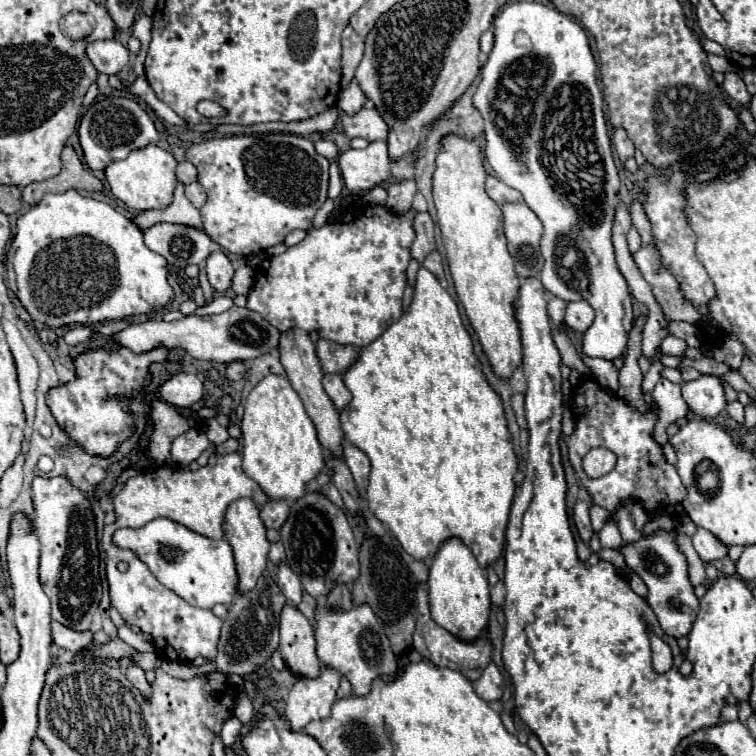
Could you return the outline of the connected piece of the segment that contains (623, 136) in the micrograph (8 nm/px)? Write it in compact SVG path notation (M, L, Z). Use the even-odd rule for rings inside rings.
M615 130L613 132L613 144L615 144L615 150L617 150L617 156L621 162L625 162L627 158L633 158L635 156L635 146L633 142L627 138L627 132L625 130Z

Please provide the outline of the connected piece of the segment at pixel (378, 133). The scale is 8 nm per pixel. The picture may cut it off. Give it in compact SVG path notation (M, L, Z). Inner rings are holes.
M361 110L357 116L347 116L345 112L341 114L341 124L345 134L349 138L365 138L369 142L375 140L387 140L389 136L389 126L381 118L377 110Z

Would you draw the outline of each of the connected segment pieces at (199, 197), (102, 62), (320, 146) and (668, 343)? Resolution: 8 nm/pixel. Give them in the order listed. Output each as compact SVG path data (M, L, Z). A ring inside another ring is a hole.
M191 182L185 186L185 196L193 202L195 208L201 208L205 204L205 190L201 188L199 182Z
M99 40L87 46L87 56L101 74L119 74L129 62L129 50L117 40Z
M319 140L319 142L315 142L315 150L317 150L321 156L325 156L327 160L337 158L337 154L339 154L337 144L331 142L331 140Z
M667 336L663 342L661 342L661 352L663 354L673 354L673 356L681 356L685 352L687 344L681 340L681 338L675 338L675 336Z

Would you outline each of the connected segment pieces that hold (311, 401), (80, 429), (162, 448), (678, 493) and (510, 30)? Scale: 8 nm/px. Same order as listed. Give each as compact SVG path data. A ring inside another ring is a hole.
M287 330L281 334L281 342L279 342L279 352L281 352L281 364L285 366L287 378L293 386L293 390L299 394L299 398L303 400L303 406L307 410L307 416L313 420L315 430L317 430L317 438L321 442L321 446L329 452L337 452L337 456L343 458L343 430L341 430L341 420L339 420L339 410L335 408L335 404L331 402L331 398L327 396L325 388L323 388L323 370L321 370L321 362L317 360L317 350L315 344L311 342L309 334L303 330Z
M87 348L85 352L77 354L73 360L75 366L75 378L71 382L59 384L57 388L53 388L53 392L49 392L47 404L49 410L53 412L53 418L57 420L57 424L61 424L61 428L65 428L65 434L69 436L69 440L73 440L75 444L81 444L81 448L85 448L85 452L89 452L91 456L101 456L101 458L109 458L117 452L117 448L129 440L135 434L135 416L133 410L129 406L125 406L121 400L133 400L143 392L145 380L149 376L149 364L151 362L167 362L167 348L153 348L153 352L129 352L129 348Z
M153 402L153 436L149 444L149 456L155 458L161 466L169 464L169 446L171 442L189 430L187 418L177 414L167 402Z
M585 380L575 390L573 402L575 402L573 412L577 416L577 424L573 436L567 438L569 460L575 472L579 474L581 484L587 488L591 500L607 508L609 514L613 514L619 502L627 498L639 500L645 506L645 510L649 510L651 514L663 506L667 506L667 512L673 516L685 514L681 506L685 496L685 486L681 484L677 470L671 464L667 464L663 456L663 448L653 440L651 434L657 420L655 412L651 410L647 414L635 412L631 406L627 406L625 400L617 398L613 392L603 390L597 384L597 380ZM593 448L607 448L617 456L615 468L601 478L589 478L581 466L583 456Z
M509 2L509 4L505 4L499 10L499 14L495 16L493 26L495 26L495 46L489 54L487 64L481 68L483 78L481 78L481 84L479 84L479 88L473 96L473 104L485 120L485 158L491 164L491 168L495 170L497 178L503 180L507 186L519 190L523 200L527 202L527 206L543 222L545 232L543 232L543 238L541 238L541 254L545 258L545 266L541 270L541 284L551 294L559 296L561 300L567 300L567 302L585 300L595 310L595 320L587 328L587 332L583 334L583 346L581 346L583 356L615 360L625 352L627 334L629 334L631 322L633 322L633 306L631 306L631 294L629 294L627 282L625 282L623 274L617 268L615 254L613 254L613 244L611 244L611 228L613 228L613 216L615 216L615 210L617 210L621 180L619 180L619 174L617 174L617 168L615 168L615 162L613 162L613 154L611 154L611 142L609 142L607 126L605 126L605 118L603 118L603 94L601 94L601 88L597 86L597 64L595 64L591 48L589 48L589 38L587 38L583 26L577 24L571 16L555 10L553 6L545 6L545 4L539 4L539 2ZM518 33L524 33L531 40L533 46L531 48L517 46L515 37Z

